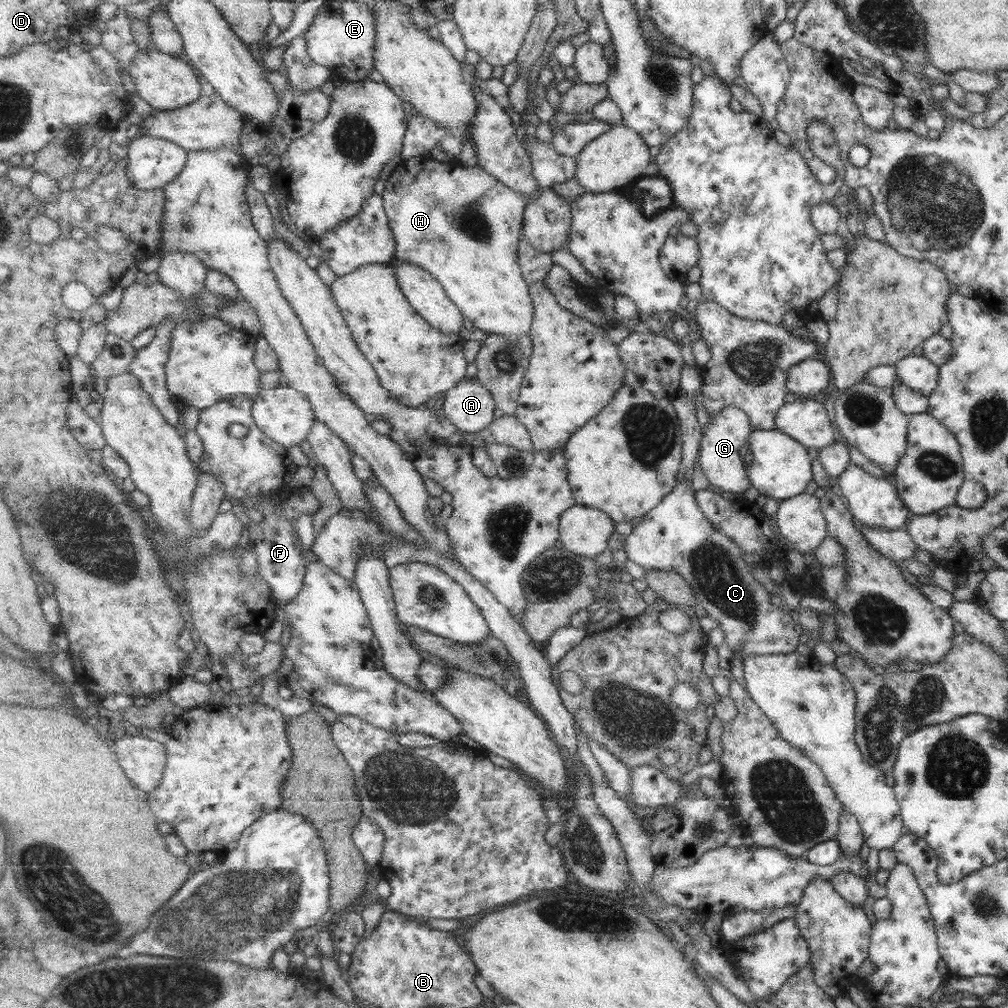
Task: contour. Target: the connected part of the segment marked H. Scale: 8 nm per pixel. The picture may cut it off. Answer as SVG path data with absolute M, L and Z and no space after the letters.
M428 154L398 164L386 180L382 196L396 236L397 260L413 263L439 280L480 335L507 335L515 341L523 334L529 336L536 308L519 265L519 241L528 196L505 186L478 165L461 167L455 161L441 164Z

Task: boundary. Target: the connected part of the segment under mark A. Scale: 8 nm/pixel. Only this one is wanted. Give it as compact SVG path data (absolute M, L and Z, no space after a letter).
M477 378L463 379L460 383L457 383L455 388L448 390L444 398L442 404L444 416L462 431L472 433L484 431L496 419L495 408L498 407L493 399L492 392L485 388L485 385L482 385Z

